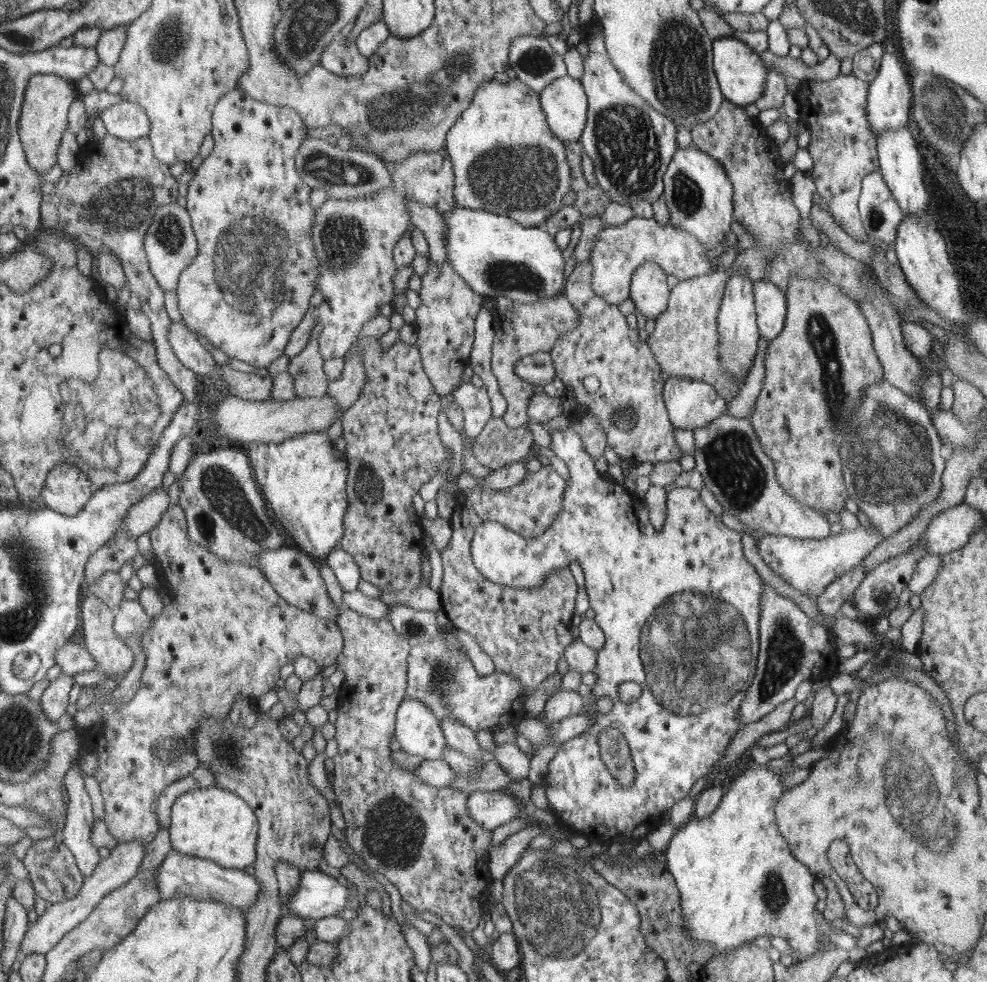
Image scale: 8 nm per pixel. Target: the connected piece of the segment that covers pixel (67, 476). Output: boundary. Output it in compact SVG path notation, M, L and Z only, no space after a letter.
M58 463L47 476L42 490L45 508L64 516L76 516L90 502L90 478L72 464Z

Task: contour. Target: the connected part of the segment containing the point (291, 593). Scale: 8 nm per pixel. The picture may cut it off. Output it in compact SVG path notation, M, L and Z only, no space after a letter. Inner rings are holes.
M294 546L285 547L279 550L264 551L257 556L256 567L260 567L267 579L275 587L285 601L296 608L304 609L308 613L314 613L318 617L337 622L339 608L328 598L326 584L320 578L318 564L310 558L309 554L296 549Z

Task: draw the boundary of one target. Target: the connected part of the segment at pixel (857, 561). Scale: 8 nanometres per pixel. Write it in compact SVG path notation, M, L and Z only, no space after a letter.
M872 522L868 526L858 525L858 528L848 531L842 528L841 531L840 534L832 534L822 540L764 534L756 543L759 545L760 556L774 572L790 586L812 598L822 594L828 584L840 578L846 571L860 565L884 540Z

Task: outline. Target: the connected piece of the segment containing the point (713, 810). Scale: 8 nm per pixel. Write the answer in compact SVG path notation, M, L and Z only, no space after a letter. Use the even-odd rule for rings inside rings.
M752 760L748 770L732 778L726 794L721 786L711 785L698 794L690 822L675 831L664 851L666 870L672 874L681 894L685 933L698 944L713 944L715 952L711 958L724 952L730 958L734 949L744 946L743 942L759 936L784 938L793 948L793 964L806 960L821 948L821 934L855 955L863 952L856 937L836 932L823 912L816 910L818 897L814 893L814 884L817 878L792 854L788 841L780 832L776 803L782 799L788 785L768 764L757 764Z

